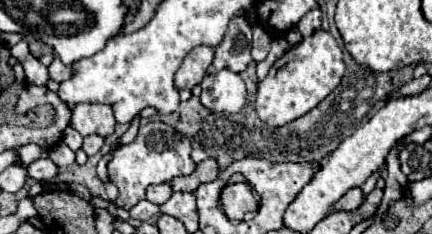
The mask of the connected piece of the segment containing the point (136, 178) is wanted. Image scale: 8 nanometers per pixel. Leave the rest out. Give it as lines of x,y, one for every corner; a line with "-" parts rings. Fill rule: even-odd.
151,121
143,125
135,137
135,141
121,145
115,153
113,159
107,163
107,177
109,181
119,189
117,205
123,209
131,209
137,205
141,199
145,199
145,189
153,183
161,181
171,181
177,175
189,175
195,171
195,163
191,161
191,143
185,135
179,135
173,127
161,123
161,121

